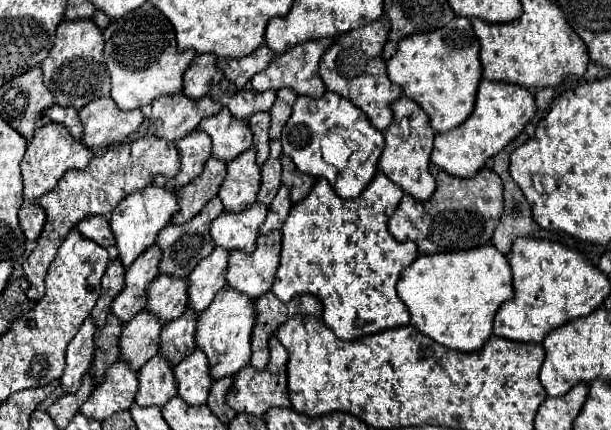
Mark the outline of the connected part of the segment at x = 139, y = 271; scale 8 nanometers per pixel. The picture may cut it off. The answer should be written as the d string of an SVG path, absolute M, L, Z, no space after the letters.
M151 245L127 269L125 287L111 303L111 315L115 315L121 323L131 321L137 313L141 313L145 309L145 303L147 303L145 289L159 275L157 273L159 259L161 259L161 255L157 251L157 245Z

